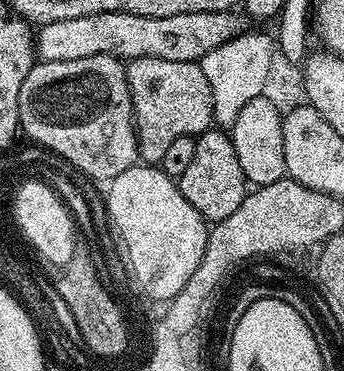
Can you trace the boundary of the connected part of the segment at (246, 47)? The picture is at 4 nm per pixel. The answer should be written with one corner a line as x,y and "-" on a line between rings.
246,30
201,59
199,63
203,74
207,74
207,82
211,82
214,125
225,130
232,129
235,118
239,118
239,110
243,110
251,98
259,98
266,91
267,70
270,69
274,49
275,40
270,33
268,36
265,32

